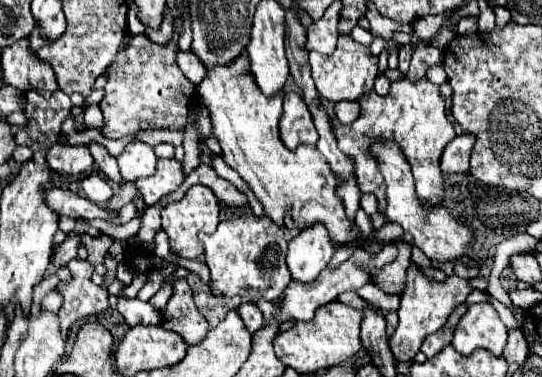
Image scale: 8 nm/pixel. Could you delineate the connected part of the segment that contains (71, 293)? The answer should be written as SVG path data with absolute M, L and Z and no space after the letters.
M71 259L67 267L73 273L73 279L69 283L59 283L57 287L57 291L61 291L65 297L63 307L59 309L63 335L67 335L73 321L87 315L97 315L109 307L107 289L97 287L91 281L93 265L89 261Z

